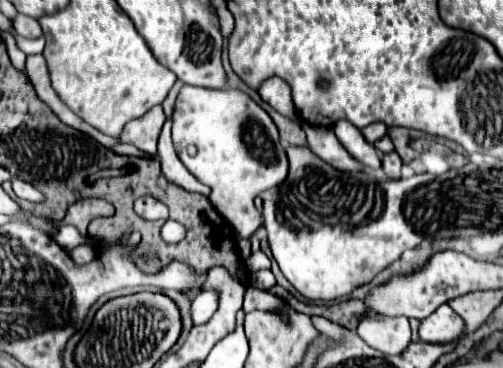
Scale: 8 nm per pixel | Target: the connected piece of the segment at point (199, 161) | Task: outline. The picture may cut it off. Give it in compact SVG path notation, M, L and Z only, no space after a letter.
M184 85L176 97L172 113L172 139L186 169L212 189L208 199L216 205L216 211L228 221L238 237L250 237L263 222L261 213L254 207L254 199L262 191L282 185L284 177L288 177L288 157L278 143L276 125L268 113L238 89L202 89Z

